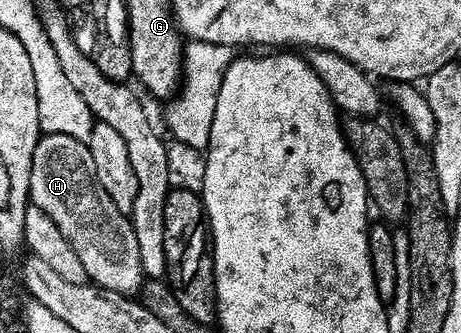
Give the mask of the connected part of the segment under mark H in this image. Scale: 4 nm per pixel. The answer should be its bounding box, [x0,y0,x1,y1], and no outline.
[29,134,146,295]

